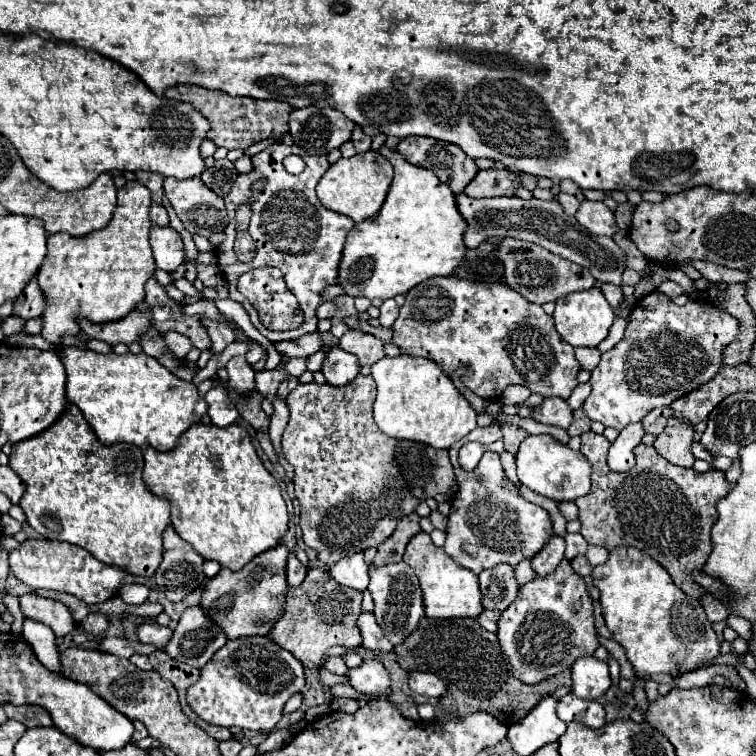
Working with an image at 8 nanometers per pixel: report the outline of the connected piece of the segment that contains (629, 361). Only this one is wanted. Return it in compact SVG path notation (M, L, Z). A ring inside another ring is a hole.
M654 291L636 301L636 307L630 313L628 327L622 341L608 353L602 353L600 363L592 371L592 393L584 401L582 409L592 421L600 421L606 427L622 431L626 425L642 421L646 413L656 407L670 405L672 401L684 397L686 393L708 383L718 369L722 367L722 353L740 331L740 321L730 313L714 307L706 301L688 301L684 307L678 307L670 297L660 291Z

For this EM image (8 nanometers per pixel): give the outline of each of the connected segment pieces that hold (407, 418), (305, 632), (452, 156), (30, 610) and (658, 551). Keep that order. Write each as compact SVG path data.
M384 357L372 365L378 383L374 419L380 431L394 439L418 441L436 449L450 449L476 427L476 411L458 393L454 383L436 363L424 357Z
M312 569L308 571L304 583L296 589L288 589L286 597L286 611L272 629L270 637L296 655L300 663L308 669L318 667L322 655L328 647L340 645L340 647L358 647L362 645L362 635L356 625L360 615L360 603L362 603L362 591L342 587L336 583L328 571L324 569Z
M404 137L400 139L396 151L402 153L408 163L430 169L452 189L454 195L462 193L478 173L474 159L468 157L460 147L430 137Z
M32 593L32 595L20 597L20 607L22 607L24 617L48 625L58 637L64 637L74 629L72 615L62 601Z
M586 431L582 435L580 453L592 465L592 489L588 495L578 497L576 505L580 509L582 537L590 545L606 547L608 551L628 545L648 553L656 559L672 577L672 581L694 599L704 595L704 589L698 587L692 579L694 571L702 571L706 563L712 541L710 529L716 521L716 503L730 493L730 483L724 477L724 471L710 469L698 473L694 469L684 469L668 463L656 453L650 445L638 445L634 449L636 465L632 471L614 473L606 463L610 441L604 435Z

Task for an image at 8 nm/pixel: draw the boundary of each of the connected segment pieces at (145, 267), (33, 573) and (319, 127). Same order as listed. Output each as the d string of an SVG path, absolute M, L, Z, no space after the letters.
M128 181L122 189L118 189L118 203L116 211L112 215L112 221L100 229L92 231L86 237L70 237L68 233L56 233L48 235L48 253L46 259L38 271L38 285L46 295L46 309L42 313L44 327L42 327L42 337L46 341L58 343L60 337L64 335L78 335L80 327L76 323L76 317L86 317L92 323L108 323L108 321L118 321L130 311L134 311L136 303L144 299L144 283L152 277L156 265L152 257L152 249L148 243L148 233L150 233L150 191L138 183L138 181Z
M28 539L20 543L10 553L10 571L22 583L34 589L52 589L52 591L70 593L88 605L104 603L106 599L114 597L120 581L126 577L126 571L100 563L82 547L60 541L36 541L36 539Z
M304 107L304 109L294 109L290 115L290 135L294 137L294 145L300 149L308 151L310 155L326 155L332 149L338 149L342 143L350 141L350 135L354 131L356 123L340 115L340 111L326 107Z

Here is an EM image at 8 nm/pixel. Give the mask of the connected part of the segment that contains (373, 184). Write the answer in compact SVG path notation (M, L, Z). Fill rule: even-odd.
M374 151L358 153L352 159L338 159L320 179L318 199L326 209L342 213L350 217L354 223L360 223L380 211L386 199L386 191L392 183L392 175L394 175L392 165L380 153Z

